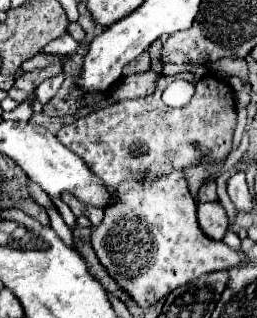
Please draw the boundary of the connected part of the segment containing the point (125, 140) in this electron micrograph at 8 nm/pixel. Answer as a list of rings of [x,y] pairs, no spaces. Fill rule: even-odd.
[[[191,72],[161,76],[153,94],[115,102],[77,118],[69,126],[63,126],[57,132],[59,142],[81,156],[105,184],[127,182],[129,178],[133,178],[133,174],[149,176],[149,182],[153,182],[155,178],[159,178],[159,174],[165,176],[173,170],[187,170],[199,164],[211,166],[213,162],[213,172],[209,172],[209,176],[205,176],[199,186],[199,202],[217,200],[215,174],[221,172],[225,158],[231,152],[237,116],[233,90],[225,78],[207,74],[195,82],[195,96],[187,106],[171,108],[161,100],[161,94],[167,84],[179,78],[195,82],[195,76]]]

